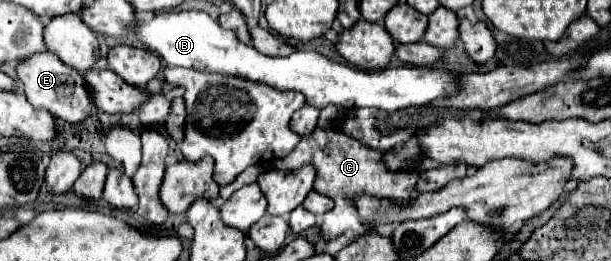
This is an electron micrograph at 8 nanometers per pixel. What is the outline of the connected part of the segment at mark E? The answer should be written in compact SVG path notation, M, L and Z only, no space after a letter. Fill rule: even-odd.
M52 52L34 54L26 60L22 60L18 64L18 80L22 82L26 98L32 106L36 106L38 110L48 110L52 116L56 116L60 120L66 120L70 124L80 124L80 122L92 118L96 112L96 108L90 100L90 92L84 86L82 74L78 70L72 70L64 62L60 62L60 58L56 58L56 54L52 54Z

